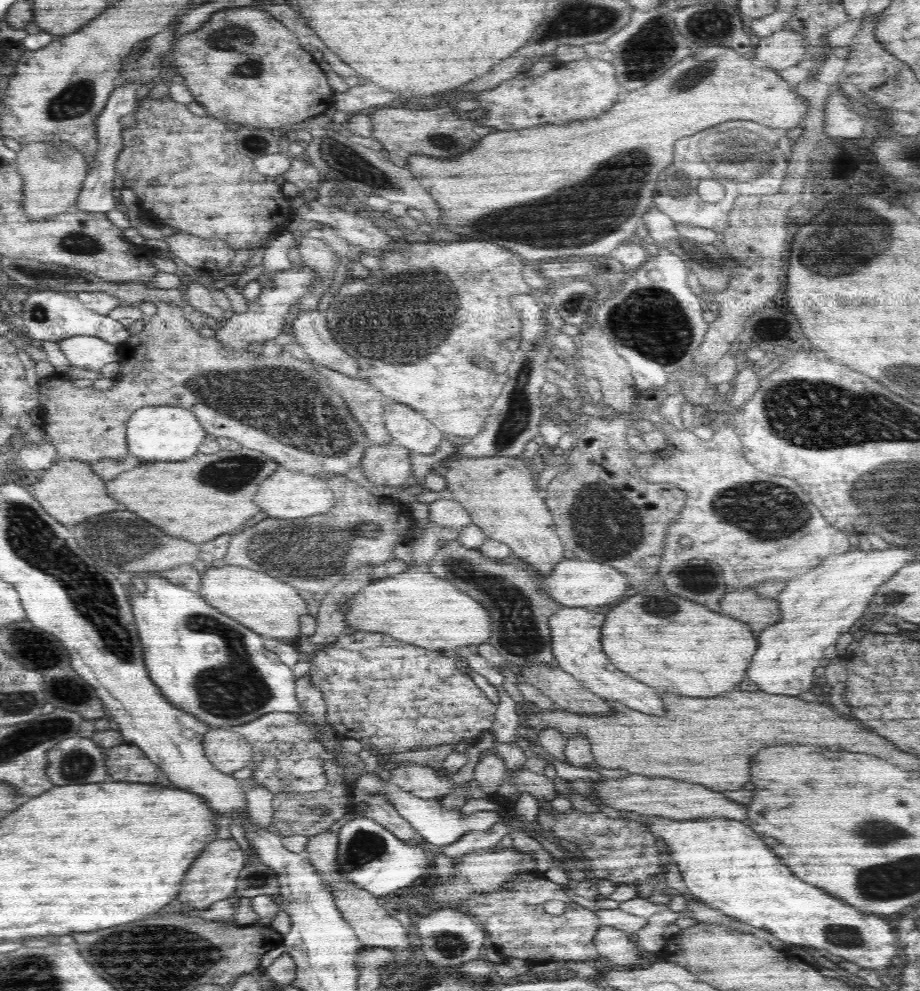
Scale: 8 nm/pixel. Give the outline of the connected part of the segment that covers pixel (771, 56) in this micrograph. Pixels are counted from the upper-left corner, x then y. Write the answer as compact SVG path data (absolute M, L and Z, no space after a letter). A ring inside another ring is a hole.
M782 28L770 36L760 37L758 45L755 46L754 59L778 72L798 64L805 58L806 52L805 38Z

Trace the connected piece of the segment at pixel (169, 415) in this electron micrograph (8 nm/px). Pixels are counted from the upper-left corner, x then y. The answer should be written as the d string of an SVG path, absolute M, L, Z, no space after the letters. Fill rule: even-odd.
M174 405L144 406L136 410L127 422L126 440L130 455L138 456L143 462L154 463L158 460L180 461L198 452L199 446L208 437L191 410Z

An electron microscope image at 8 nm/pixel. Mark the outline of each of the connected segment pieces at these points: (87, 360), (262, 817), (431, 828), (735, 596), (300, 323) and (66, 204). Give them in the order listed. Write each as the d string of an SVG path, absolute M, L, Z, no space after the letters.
M72 336L56 343L69 364L78 368L100 371L106 364L118 360L119 347L96 336Z
M248 784L246 788L247 808L250 823L259 828L267 830L268 826L273 824L274 808L272 800L274 793L268 791L268 788Z
M376 772L361 774L355 782L360 792L368 796L383 796L392 806L396 807L398 814L415 828L418 836L427 840L430 844L444 846L456 842L460 836L473 830L490 830L494 824L503 822L506 818L496 812L477 812L469 816L463 816L462 810L442 809L438 800L428 800L418 798L412 793L394 785L390 781L381 780L377 777Z
M754 588L725 593L720 600L721 612L750 624L754 632L780 622L780 606L776 599L756 596Z
M296 308L296 315L292 322L296 344L306 351L312 361L346 376L362 377L356 359L346 353L331 336L325 313L317 310L302 312Z
M46 141L21 145L21 149L17 152L16 164L18 173L22 175L24 181L22 210L26 212L28 218L34 220L44 220L48 216L62 214L68 208L72 210L82 190L84 178L89 172L86 157L78 149L74 149L72 145L62 143L56 145Z

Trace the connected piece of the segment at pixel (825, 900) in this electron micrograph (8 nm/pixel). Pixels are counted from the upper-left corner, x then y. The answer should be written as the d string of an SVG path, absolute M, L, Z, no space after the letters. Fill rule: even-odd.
M624 810L620 816L650 826L648 830L654 837L660 836L670 846L688 890L726 916L774 932L778 940L790 944L824 948L864 971L882 974L902 959L896 932L888 920L864 914L842 899L796 878L747 822L726 818L676 822Z

